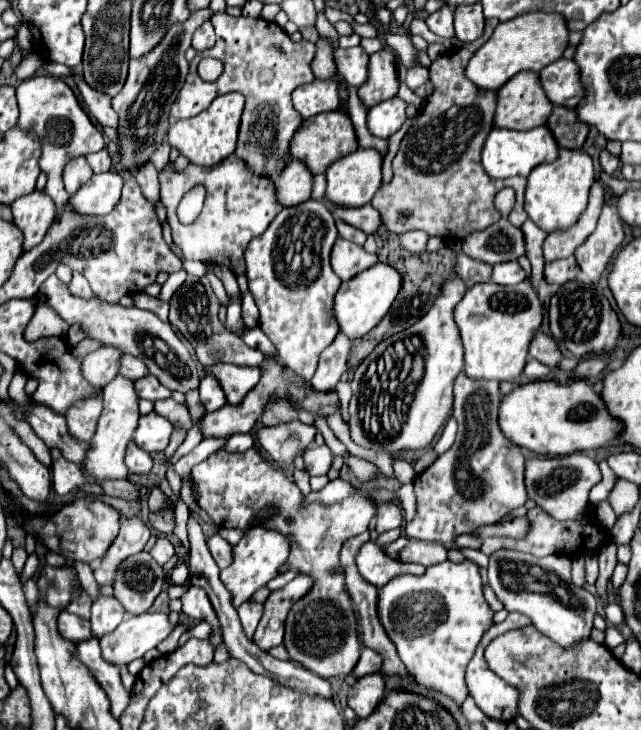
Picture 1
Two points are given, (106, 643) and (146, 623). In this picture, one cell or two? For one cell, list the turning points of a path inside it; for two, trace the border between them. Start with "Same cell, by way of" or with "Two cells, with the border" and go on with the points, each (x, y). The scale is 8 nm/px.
Same cell, by way of (125, 636)

